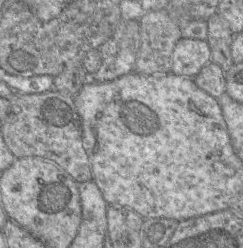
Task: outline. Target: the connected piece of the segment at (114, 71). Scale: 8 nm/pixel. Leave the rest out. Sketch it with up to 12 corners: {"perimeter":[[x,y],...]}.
{"perimeter":[[128,20],[116,56],[90,75],[110,82],[134,72],[141,46],[140,25]]}

